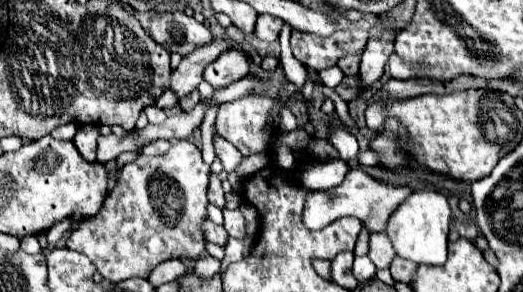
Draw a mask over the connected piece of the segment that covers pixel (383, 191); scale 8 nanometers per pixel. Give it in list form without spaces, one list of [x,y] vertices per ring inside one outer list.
[[[352,168],[352,170],[348,170],[348,174],[340,186],[324,190],[324,192],[320,190],[320,192],[308,194],[306,206],[302,212],[302,222],[308,230],[322,230],[338,218],[354,216],[354,218],[362,220],[362,224],[370,232],[380,232],[386,228],[386,220],[390,220],[390,214],[394,214],[394,208],[398,208],[398,204],[402,204],[402,200],[406,200],[410,194],[412,194],[410,186],[386,184],[382,180],[372,178],[362,168]]]

